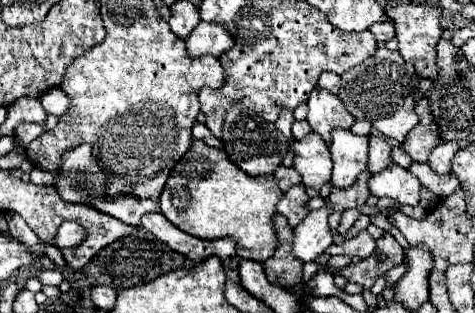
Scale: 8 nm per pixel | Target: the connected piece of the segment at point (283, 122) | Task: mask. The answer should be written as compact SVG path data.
M282 110L282 112L280 112L280 118L276 120L276 128L278 128L288 140L292 140L292 132L290 132L292 122L294 122L294 112L292 112L292 110Z

